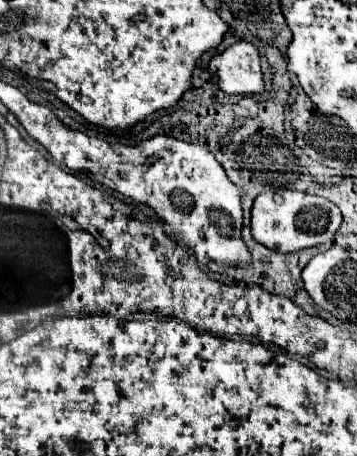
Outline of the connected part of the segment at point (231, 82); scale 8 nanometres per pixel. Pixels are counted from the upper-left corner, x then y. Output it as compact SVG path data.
M248 41L234 43L214 55L208 63L208 71L216 77L218 87L224 93L254 95L264 91L258 49Z

